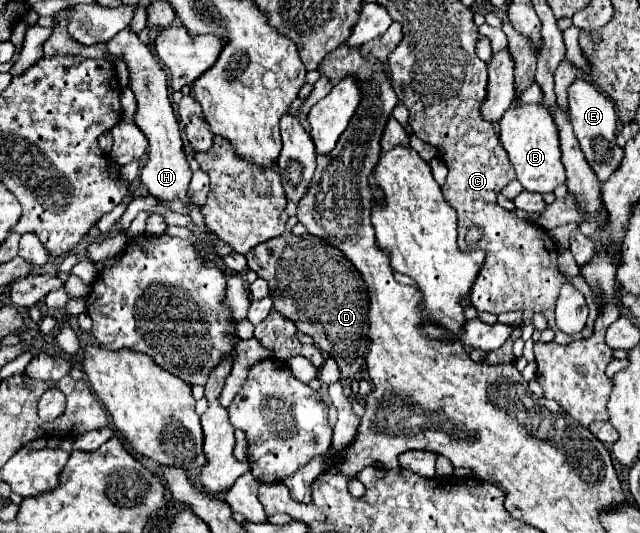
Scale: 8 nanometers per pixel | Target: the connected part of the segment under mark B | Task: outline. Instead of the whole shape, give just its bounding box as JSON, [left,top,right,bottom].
[498,103,564,193]

